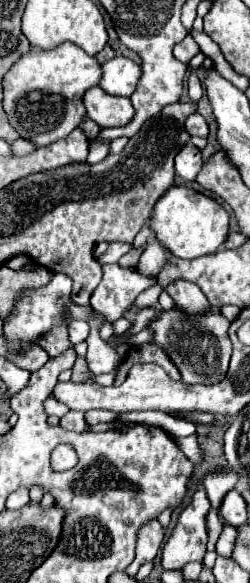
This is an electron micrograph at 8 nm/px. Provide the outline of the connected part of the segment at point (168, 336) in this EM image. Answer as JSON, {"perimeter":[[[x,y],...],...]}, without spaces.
{"perimeter":[[[176,308],[170,312],[162,312],[160,318],[150,324],[154,330],[152,342],[158,342],[162,348],[168,350],[168,356],[174,360],[182,374],[184,384],[216,384],[226,376],[232,344],[228,338],[230,322],[218,314],[210,312],[210,316],[182,316]]]}

